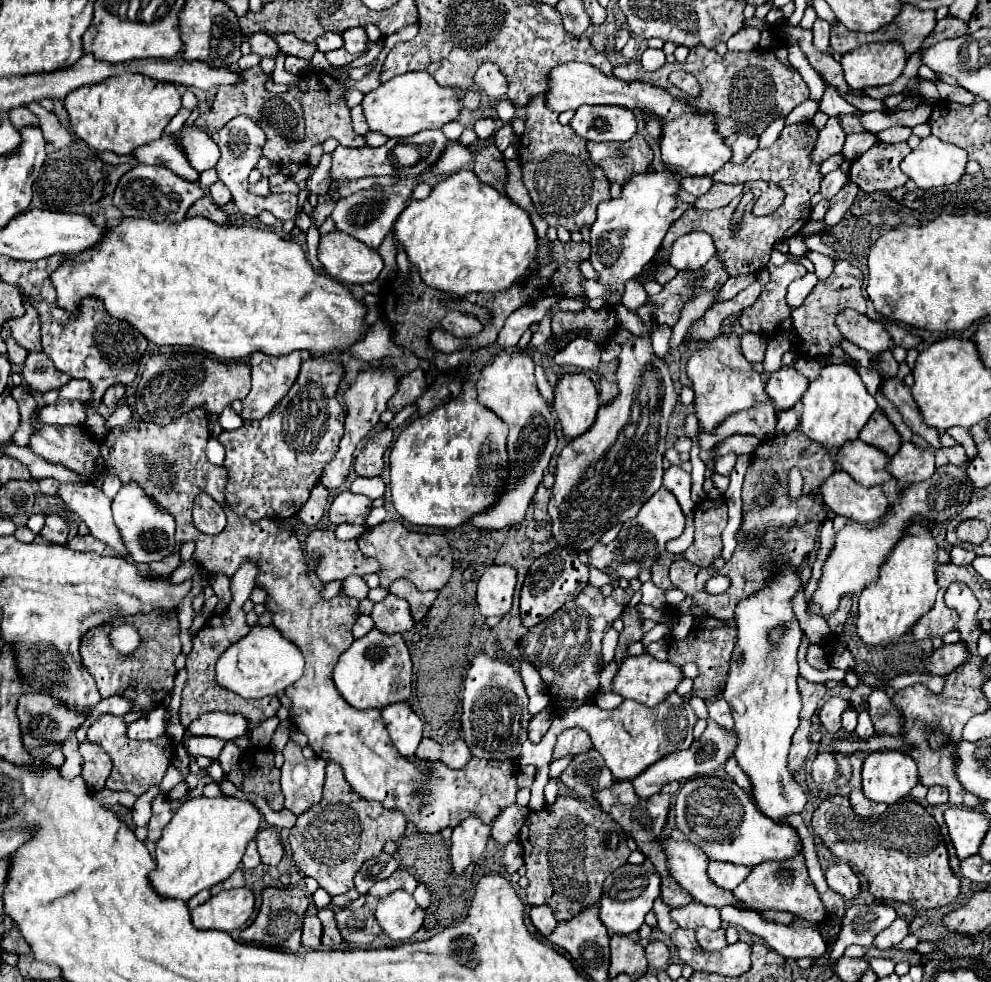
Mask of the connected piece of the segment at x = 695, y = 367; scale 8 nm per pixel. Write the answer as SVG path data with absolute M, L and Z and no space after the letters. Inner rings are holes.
M718 335L710 339L704 347L696 349L688 359L688 377L696 395L694 413L704 433L712 433L720 421L726 421L730 415L742 409L750 409L756 403L770 401L764 393L762 377L752 371L752 365L740 353L740 343L736 335Z

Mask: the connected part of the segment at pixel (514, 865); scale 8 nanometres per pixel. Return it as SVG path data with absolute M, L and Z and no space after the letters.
M514 839L506 845L506 851L504 851L504 865L506 865L506 871L508 873L516 873L518 867L522 865L522 847L520 847L520 841Z

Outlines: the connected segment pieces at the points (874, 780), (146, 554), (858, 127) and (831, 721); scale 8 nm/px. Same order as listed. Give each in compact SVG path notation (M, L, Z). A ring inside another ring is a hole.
M876 751L864 761L864 795L874 803L892 805L906 797L916 783L916 763L910 755L900 751Z
M126 483L120 487L116 497L112 499L112 515L114 515L114 523L120 531L122 543L128 551L128 557L136 565L160 561L174 551L174 547L176 547L174 517L168 511L160 509L152 499L148 499L148 495L144 495L144 489L138 483Z
M856 113L856 115L840 115L838 117L840 123L844 123L844 133L868 133L864 127L862 127L862 113Z
M830 697L818 713L818 719L822 723L822 727L828 733L838 733L840 731L840 721L842 721L842 713L848 709L848 701L842 697Z

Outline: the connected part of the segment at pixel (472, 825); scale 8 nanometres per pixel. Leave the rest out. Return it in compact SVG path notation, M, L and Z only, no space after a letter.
M476 817L464 819L452 831L452 865L456 875L462 875L466 867L482 855L488 835L490 825L480 823L480 819Z

